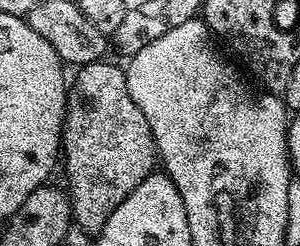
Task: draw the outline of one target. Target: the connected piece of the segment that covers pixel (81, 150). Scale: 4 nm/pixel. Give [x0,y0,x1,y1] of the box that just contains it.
[60,62,156,226]

